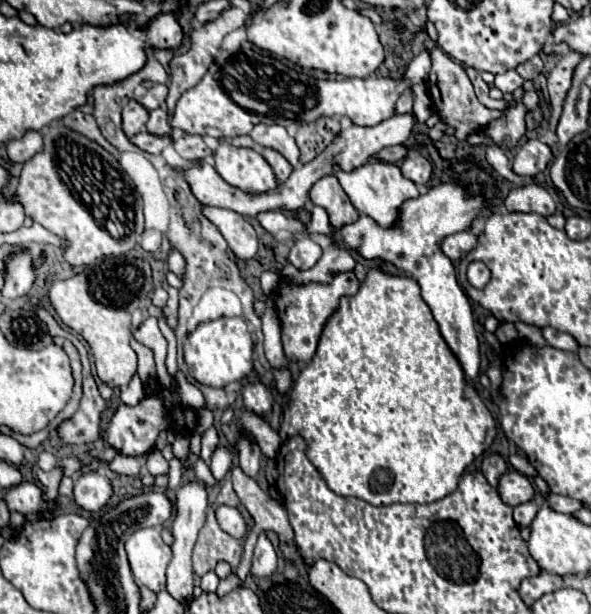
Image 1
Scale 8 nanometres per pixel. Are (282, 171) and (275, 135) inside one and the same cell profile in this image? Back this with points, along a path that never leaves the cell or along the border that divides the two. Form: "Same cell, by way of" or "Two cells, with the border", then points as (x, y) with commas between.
Two cells, with the border (261, 148), (267, 147), (277, 150), (277, 152), (280, 152), (289, 160), (294, 168)

